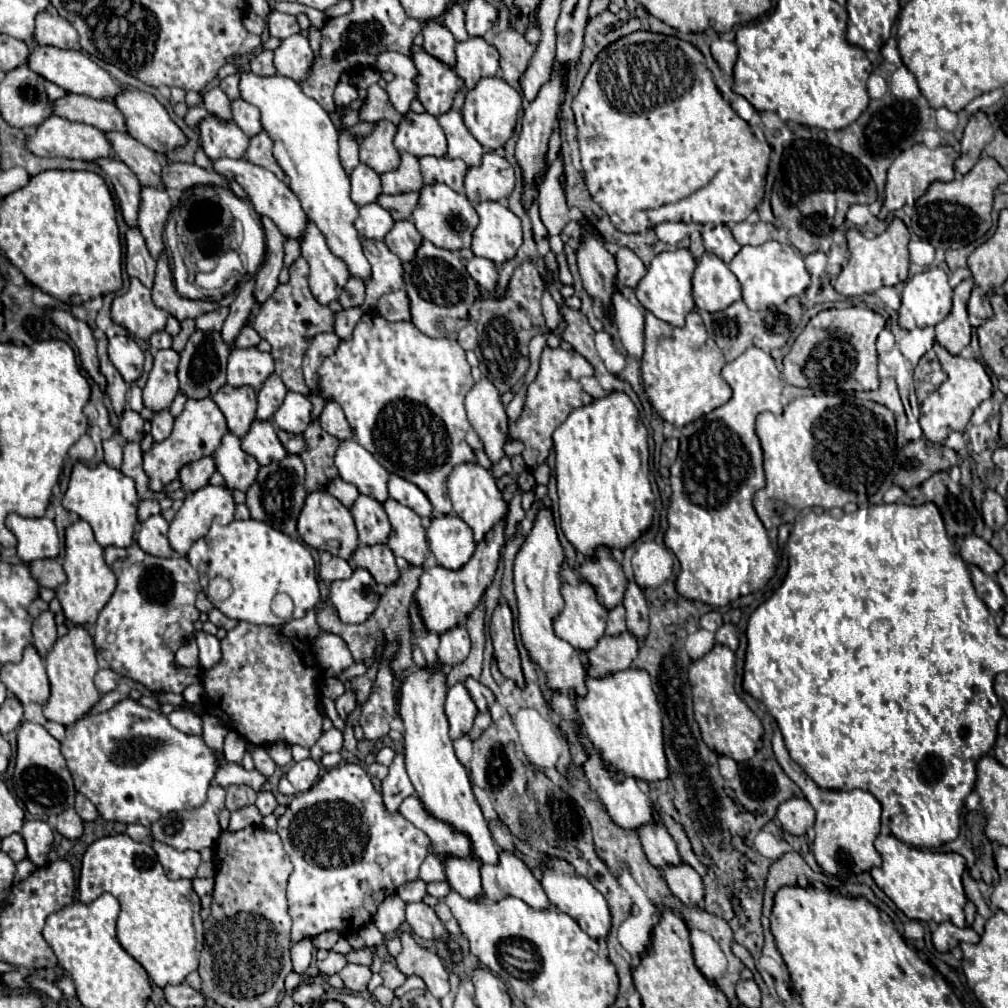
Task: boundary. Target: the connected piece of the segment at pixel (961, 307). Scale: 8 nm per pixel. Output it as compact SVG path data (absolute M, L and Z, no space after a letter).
M963 280L953 290L953 310L947 314L943 322L935 326L937 342L947 348L951 354L961 354L965 346L969 346L972 326L968 320L967 300L973 288L973 280Z

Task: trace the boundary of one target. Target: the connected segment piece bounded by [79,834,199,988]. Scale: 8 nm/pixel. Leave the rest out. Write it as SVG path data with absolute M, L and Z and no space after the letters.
M127 834L95 840L83 856L79 900L85 904L93 902L101 892L113 894L121 904L117 920L119 944L145 968L159 988L167 984L177 986L189 972L197 970L199 946L193 926L193 906L199 902L199 896L191 880L169 880L165 876L151 842L135 842Z

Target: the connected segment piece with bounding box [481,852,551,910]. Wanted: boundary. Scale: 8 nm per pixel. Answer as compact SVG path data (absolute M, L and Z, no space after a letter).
M501 852L497 866L481 868L483 890L489 902L499 902L507 896L515 896L529 904L533 910L547 910L551 902L543 886L535 880L531 870L511 852Z

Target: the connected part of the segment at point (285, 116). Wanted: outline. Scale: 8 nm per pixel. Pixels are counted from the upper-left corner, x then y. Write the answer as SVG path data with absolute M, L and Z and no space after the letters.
M253 72L241 74L241 98L261 112L261 124L273 140L273 156L281 170L289 178L289 188L301 200L309 220L321 230L329 250L345 262L349 274L361 282L371 278L371 264L367 262L361 238L355 230L359 208L349 198L349 176L339 162L339 132L331 122L329 114L309 96L303 94L301 86L283 76L257 76Z

